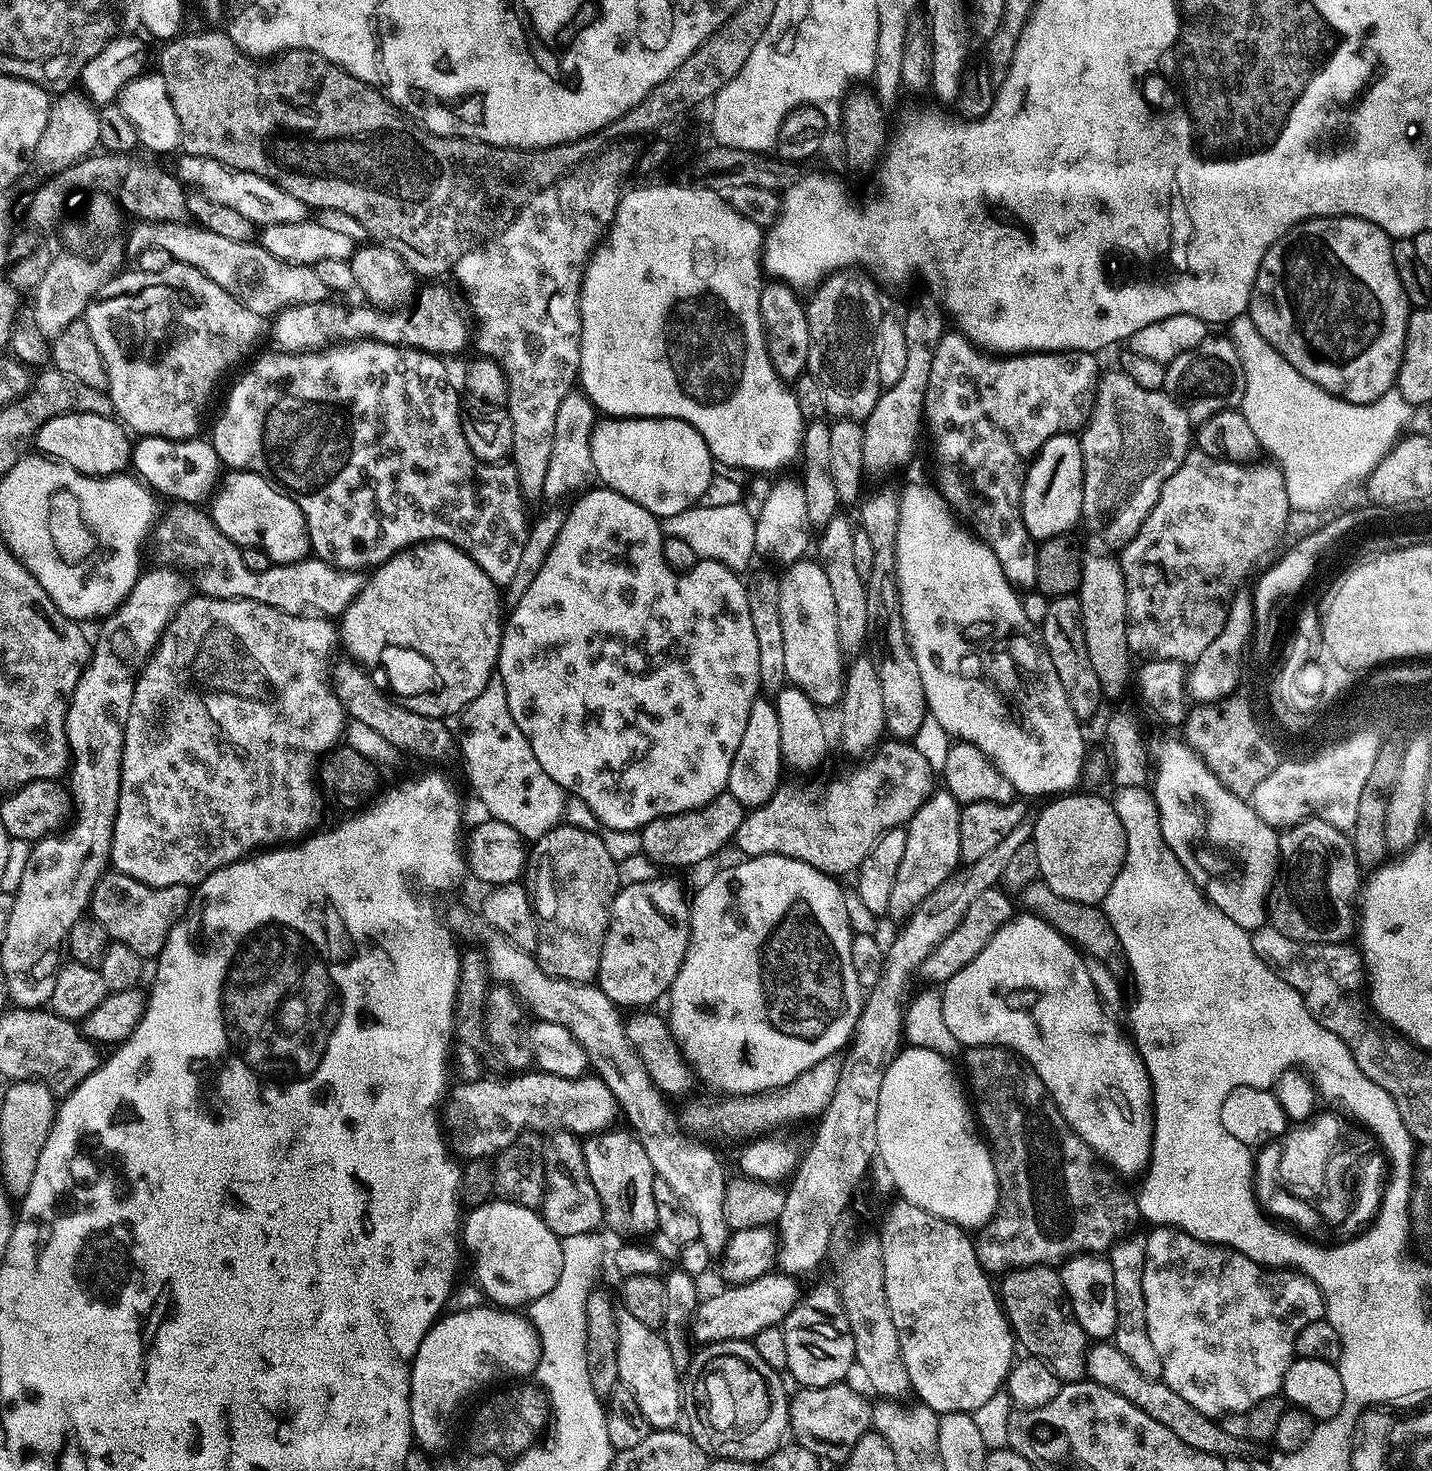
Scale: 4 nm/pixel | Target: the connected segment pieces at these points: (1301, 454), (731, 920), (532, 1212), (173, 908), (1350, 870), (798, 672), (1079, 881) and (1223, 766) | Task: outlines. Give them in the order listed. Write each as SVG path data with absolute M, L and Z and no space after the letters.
M1246 314L1234 318L1227 325L1226 335L1242 362L1246 378L1246 390L1239 411L1244 413L1246 422L1250 422L1250 430L1254 430L1261 449L1273 456L1269 457L1275 461L1284 476L1286 494L1297 507L1310 508L1314 512L1326 507L1327 498L1333 496L1340 485L1345 483L1345 480L1338 480L1336 486L1336 472L1352 470L1352 474L1356 472L1354 476L1362 476L1372 467L1373 460L1387 453L1401 437L1405 431L1403 428L1414 412L1413 405L1408 404L1406 398L1402 398L1402 394L1395 390L1382 394L1382 398L1369 404L1351 404L1331 396L1326 390L1310 382L1310 378L1302 378L1302 374L1298 374L1298 370L1294 370L1294 366L1290 366L1290 362L1286 362L1286 358L1282 358L1282 354L1278 354L1278 350L1274 350L1274 346L1270 346L1266 338L1262 338L1262 334L1258 334L1258 326L1254 326L1254 322Z
M750 856L741 861L741 864L732 864L729 868L714 873L697 890L696 897L694 895L691 897L692 932L688 936L686 958L666 996L669 1004L666 1019L668 1027L672 1029L676 1045L680 1047L689 1068L699 1079L701 1076L706 1083L713 1084L720 1094L752 1096L755 1092L768 1092L771 1088L786 1086L794 1082L798 1074L810 1070L810 1066L822 1062L827 1056L836 1056L839 1048L843 1049L853 1039L856 1023L860 1021L862 989L851 957L854 928L851 918L848 917L848 904L844 901L844 892L840 889L841 881L837 877L827 876L825 872L814 870L814 866L806 862L798 862L785 856Z
M499 1198L471 1209L462 1222L462 1244L474 1260L475 1279L483 1295L503 1308L525 1307L554 1288L564 1265L560 1241L535 1209Z
M108 870L92 891L90 916L104 927L109 941L130 946L130 950L142 958L155 958L160 955L162 946L166 946L170 930L174 930L181 916L188 911L189 899L189 885L155 888L121 872Z
M1303 820L1301 824L1293 824L1292 827L1283 829L1279 833L1280 837L1280 867L1276 877L1276 883L1273 887L1270 897L1270 924L1271 927L1277 928L1286 938L1294 938L1303 944L1342 944L1349 938L1348 935L1355 933L1358 928L1358 893L1362 888L1362 870L1356 861L1354 846L1350 839L1349 833L1338 830L1330 826L1330 822L1325 820Z
M801 558L787 565L780 576L782 650L786 650L787 683L801 688L818 706L836 706L844 692L846 658L838 646L834 594L823 567L815 559L808 559Z
M1057 795L1047 801L1049 804L1040 813L1035 813L1031 843L1038 854L1039 879L1070 902L1099 905L1124 865L1126 834L1111 799L1074 795Z
M1233 694L1223 700L1213 700L1211 704L1197 703L1184 719L1182 731L1188 747L1200 756L1200 761L1212 771L1218 782L1222 782L1222 786L1226 786L1226 790L1230 790L1236 796L1250 798L1254 790L1258 790L1258 782L1262 782L1266 774L1275 770L1278 757L1276 757L1275 743L1271 739L1260 739L1259 732L1252 728L1252 717L1248 716L1245 707L1247 702L1243 695Z

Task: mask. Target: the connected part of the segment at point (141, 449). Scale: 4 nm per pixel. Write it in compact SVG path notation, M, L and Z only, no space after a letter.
M140 436L132 449L131 467L153 493L169 496L172 502L200 506L215 493L222 465L214 446L204 438L167 440L161 436Z

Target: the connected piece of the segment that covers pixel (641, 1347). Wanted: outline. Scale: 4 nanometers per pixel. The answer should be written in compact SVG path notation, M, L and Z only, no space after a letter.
M627 1314L617 1315L618 1322L618 1374L620 1384L630 1388L649 1429L672 1430L682 1420L682 1388L680 1392L681 1373L670 1358L670 1346L663 1335L650 1326L642 1326L638 1318Z

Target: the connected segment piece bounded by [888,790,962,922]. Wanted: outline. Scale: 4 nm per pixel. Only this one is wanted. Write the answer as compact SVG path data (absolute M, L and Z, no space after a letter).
M946 790L933 791L926 802L908 821L906 827L906 851L902 857L902 862L898 866L898 874L894 878L894 887L890 893L890 906L888 916L898 922L905 922L911 919L915 911L922 906L922 902L930 894L934 894L942 882L946 882L948 876L952 875L961 867L960 843L958 842L958 822L960 821L961 803Z

